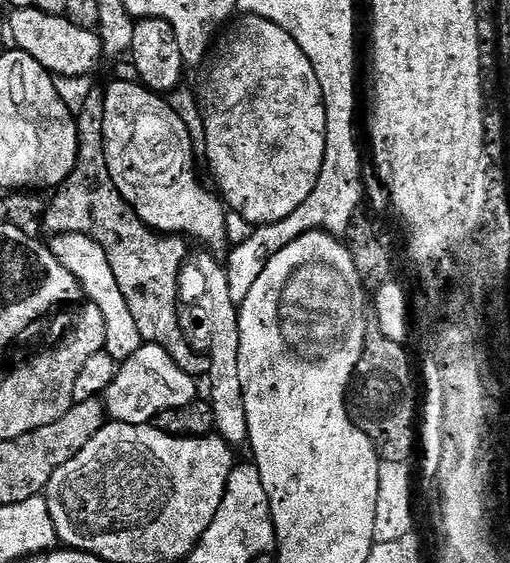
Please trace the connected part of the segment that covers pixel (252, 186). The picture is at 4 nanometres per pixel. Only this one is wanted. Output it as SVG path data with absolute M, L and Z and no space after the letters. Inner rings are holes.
M247 18L244 21L244 24L239 24L236 28L228 27L216 39L205 63L202 65L203 77L199 80L199 86L197 85L197 95L199 111L203 113L205 128L205 146L207 147L205 161L211 167L212 174L215 175L215 184L219 187L217 192L222 203L232 213L235 211L241 219L248 220L251 226L264 226L277 224L285 218L289 218L289 214L293 214L305 202L305 198L309 198L309 194L313 194L313 190L317 186L317 178L321 174L321 166L325 162L327 115L325 114L323 97L315 83L315 71L311 69L311 64L305 58L303 51L291 41L291 37L286 32L282 32L276 24L268 24L258 18Z

